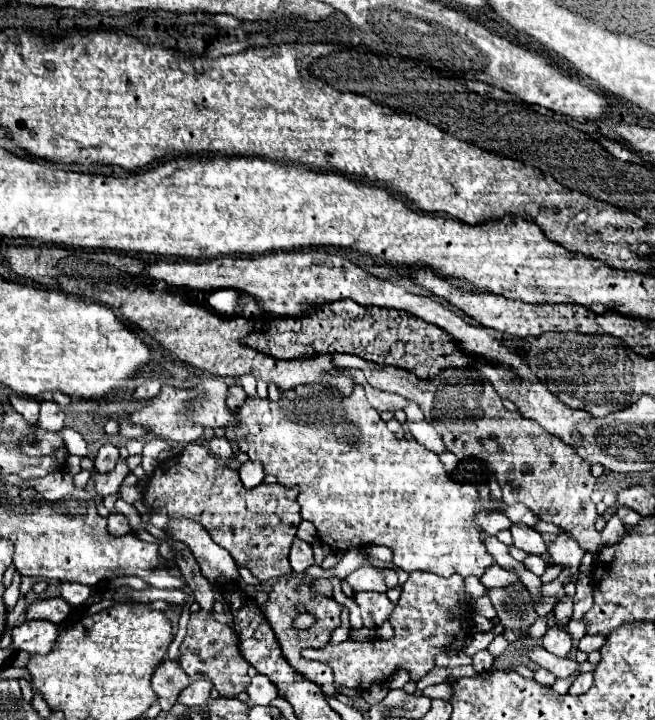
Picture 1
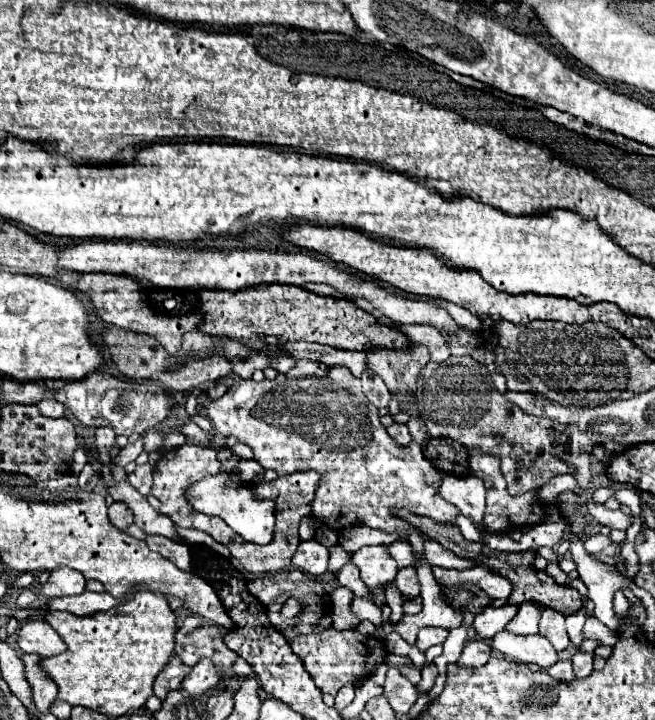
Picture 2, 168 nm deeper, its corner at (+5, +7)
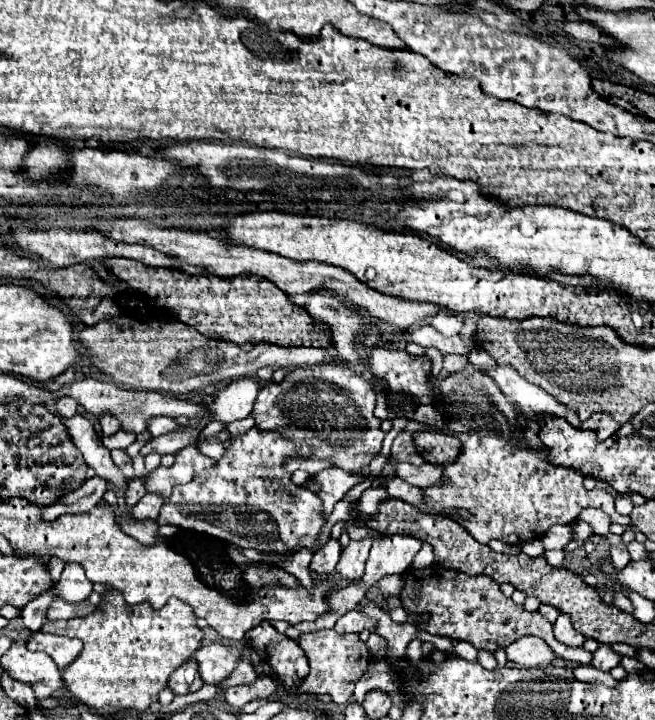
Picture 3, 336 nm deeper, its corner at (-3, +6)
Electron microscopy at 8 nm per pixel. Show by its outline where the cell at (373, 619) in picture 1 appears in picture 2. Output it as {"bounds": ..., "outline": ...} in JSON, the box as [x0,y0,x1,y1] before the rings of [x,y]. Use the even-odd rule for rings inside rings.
{"bounds":[337,563,371,597],"outline":[[[347,563],[347,565],[337,573],[337,581],[339,581],[343,587],[351,589],[351,591],[355,593],[355,597],[369,597],[369,595],[371,595],[371,593],[369,593],[369,587],[361,581],[359,571],[357,571],[357,567],[353,567],[353,563]]]}

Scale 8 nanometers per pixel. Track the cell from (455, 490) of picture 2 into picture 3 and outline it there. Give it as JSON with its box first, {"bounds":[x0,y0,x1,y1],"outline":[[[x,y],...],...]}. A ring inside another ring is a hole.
{"bounds":[393,462,443,488],"outline":[[[397,462],[393,464],[395,468],[395,476],[403,478],[405,482],[413,484],[413,486],[419,486],[419,488],[425,488],[425,486],[433,486],[437,482],[443,480],[443,474],[437,466],[431,466],[431,464],[421,464],[421,466],[413,466],[413,464],[407,464],[407,462]]]}

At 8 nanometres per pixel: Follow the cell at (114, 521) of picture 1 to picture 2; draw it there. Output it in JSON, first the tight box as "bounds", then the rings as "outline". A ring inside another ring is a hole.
{"bounds":[109,501,133,531],"outline":[[[115,501],[115,503],[109,507],[109,521],[111,521],[117,529],[127,531],[127,529],[133,525],[133,513],[129,511],[129,507],[125,507],[125,503]]]}

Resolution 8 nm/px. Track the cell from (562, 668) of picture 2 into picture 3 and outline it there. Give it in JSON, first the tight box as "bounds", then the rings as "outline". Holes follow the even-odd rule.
{"bounds":[573,666,617,688],"outline":[[[577,666],[577,668],[573,670],[573,674],[575,674],[575,678],[577,678],[579,682],[605,684],[605,686],[609,686],[609,688],[615,688],[615,686],[617,686],[617,680],[615,680],[609,672],[601,672],[601,670],[593,668],[593,666],[589,666],[589,668],[585,668],[585,666]]]}

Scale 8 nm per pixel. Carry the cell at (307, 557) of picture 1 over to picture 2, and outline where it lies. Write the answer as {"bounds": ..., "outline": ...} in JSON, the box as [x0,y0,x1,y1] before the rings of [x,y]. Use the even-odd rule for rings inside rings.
{"bounds":[291,539,329,575],"outline":[[[311,539],[299,543],[297,553],[291,559],[291,565],[309,575],[321,575],[327,571],[327,561],[329,561],[329,549]]]}

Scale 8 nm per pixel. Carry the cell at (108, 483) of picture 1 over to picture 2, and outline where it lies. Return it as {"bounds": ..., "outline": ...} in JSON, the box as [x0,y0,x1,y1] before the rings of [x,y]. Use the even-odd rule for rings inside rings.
{"bounds":[113,439,143,467],"outline":[[[141,439],[135,441],[135,443],[129,443],[129,445],[125,445],[125,447],[117,453],[117,457],[113,457],[113,465],[115,465],[115,467],[125,467],[127,463],[135,461],[137,455],[139,455],[141,451],[143,451],[143,443],[141,443]]]}

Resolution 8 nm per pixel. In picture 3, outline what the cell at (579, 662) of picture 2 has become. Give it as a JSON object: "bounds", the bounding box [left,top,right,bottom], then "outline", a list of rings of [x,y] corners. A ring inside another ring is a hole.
{"bounds":[593,646,621,670],"outline":[[[599,646],[599,650],[593,654],[593,666],[599,670],[611,670],[621,664],[621,654],[611,650],[611,646]]]}

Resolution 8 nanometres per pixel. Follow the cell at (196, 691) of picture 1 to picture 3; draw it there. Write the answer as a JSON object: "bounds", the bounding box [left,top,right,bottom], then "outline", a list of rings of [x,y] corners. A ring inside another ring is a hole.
{"bounds":[195,642,239,684],"outline":[[[221,642],[205,644],[197,650],[195,660],[199,662],[199,674],[205,684],[219,684],[225,680],[235,664],[239,662],[239,650],[235,646],[227,646]]]}

